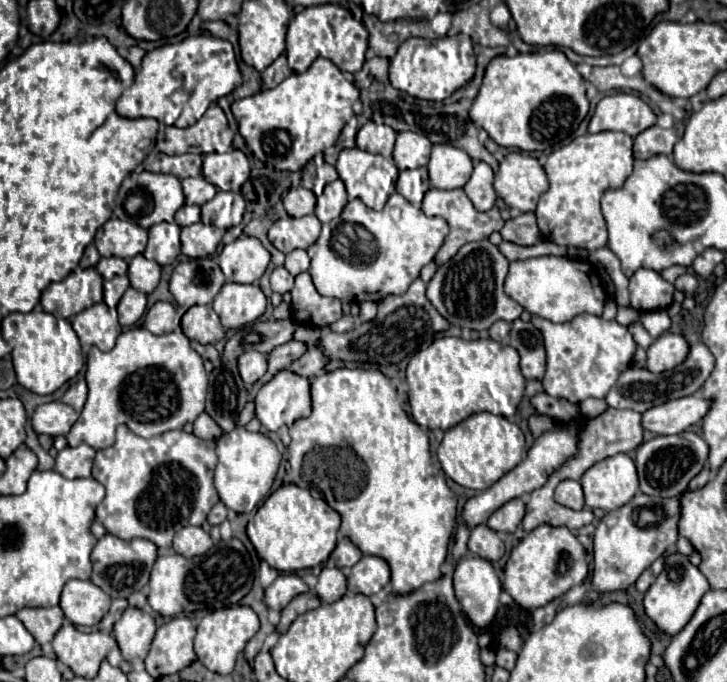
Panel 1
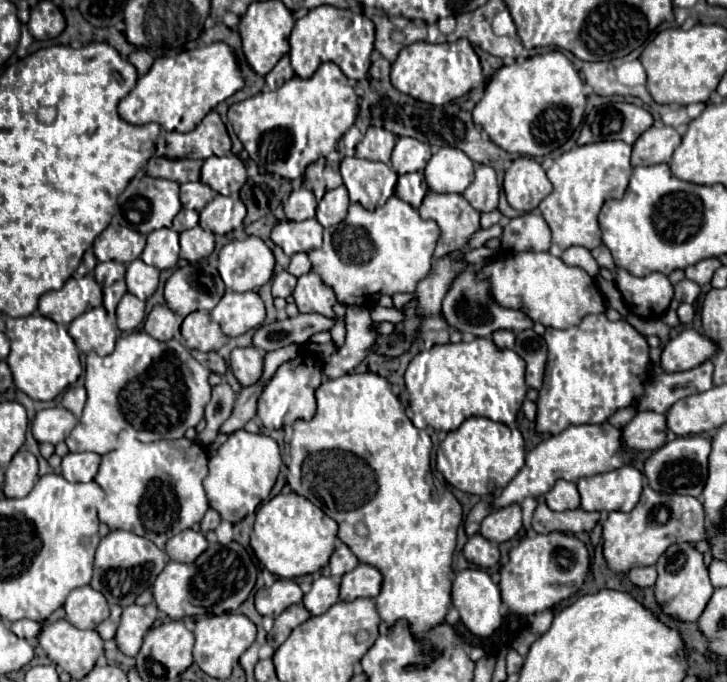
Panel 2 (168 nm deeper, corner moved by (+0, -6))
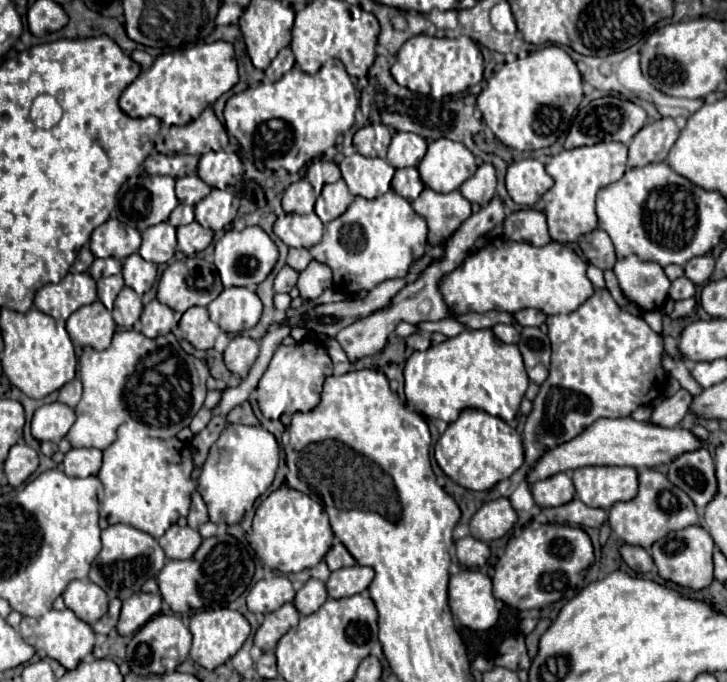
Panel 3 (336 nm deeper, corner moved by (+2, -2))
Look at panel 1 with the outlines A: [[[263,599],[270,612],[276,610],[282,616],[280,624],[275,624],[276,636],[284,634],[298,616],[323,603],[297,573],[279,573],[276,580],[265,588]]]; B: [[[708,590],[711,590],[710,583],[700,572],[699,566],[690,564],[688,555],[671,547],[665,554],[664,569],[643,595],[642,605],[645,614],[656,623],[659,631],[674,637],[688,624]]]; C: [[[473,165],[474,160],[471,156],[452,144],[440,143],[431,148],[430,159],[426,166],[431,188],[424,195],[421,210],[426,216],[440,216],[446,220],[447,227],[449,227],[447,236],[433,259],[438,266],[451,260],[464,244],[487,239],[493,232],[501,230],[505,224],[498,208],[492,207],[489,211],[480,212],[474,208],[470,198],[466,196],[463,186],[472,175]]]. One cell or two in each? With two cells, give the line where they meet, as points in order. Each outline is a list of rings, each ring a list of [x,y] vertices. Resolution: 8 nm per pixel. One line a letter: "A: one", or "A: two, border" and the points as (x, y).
A: two, border (310, 590), (296, 595), (278, 612)
B: one
C: two, border (431, 187), (438, 187), (440, 189), (462, 188)

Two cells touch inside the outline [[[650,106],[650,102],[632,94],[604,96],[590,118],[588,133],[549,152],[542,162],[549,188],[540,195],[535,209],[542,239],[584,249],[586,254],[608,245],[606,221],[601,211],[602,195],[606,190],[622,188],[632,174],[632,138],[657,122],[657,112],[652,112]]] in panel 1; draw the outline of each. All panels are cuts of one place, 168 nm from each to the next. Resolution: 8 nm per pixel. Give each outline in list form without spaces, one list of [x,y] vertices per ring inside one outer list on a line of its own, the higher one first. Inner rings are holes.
[[[620,92],[604,96],[590,118],[588,133],[619,131],[634,138],[656,124],[657,112],[652,112],[650,106],[650,102],[632,94]]]
[[[605,131],[578,136],[567,145],[552,149],[542,162],[549,181],[548,191],[540,195],[535,214],[542,239],[560,246],[584,249],[586,254],[608,245],[606,221],[602,216],[601,199],[606,190],[622,188],[632,174],[632,137],[624,132]]]

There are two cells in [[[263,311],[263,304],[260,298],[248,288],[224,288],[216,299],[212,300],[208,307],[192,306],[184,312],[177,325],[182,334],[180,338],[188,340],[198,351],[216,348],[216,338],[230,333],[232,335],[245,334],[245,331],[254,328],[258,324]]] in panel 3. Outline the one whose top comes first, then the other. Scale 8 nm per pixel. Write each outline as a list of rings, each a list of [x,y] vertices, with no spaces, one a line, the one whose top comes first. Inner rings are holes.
[[[224,288],[216,299],[208,304],[208,314],[212,322],[226,335],[245,334],[258,324],[263,304],[260,298],[248,288]]]
[[[192,306],[184,312],[177,325],[182,330],[180,338],[188,340],[198,351],[216,348],[216,338],[223,336],[223,331],[212,322],[207,307]]]

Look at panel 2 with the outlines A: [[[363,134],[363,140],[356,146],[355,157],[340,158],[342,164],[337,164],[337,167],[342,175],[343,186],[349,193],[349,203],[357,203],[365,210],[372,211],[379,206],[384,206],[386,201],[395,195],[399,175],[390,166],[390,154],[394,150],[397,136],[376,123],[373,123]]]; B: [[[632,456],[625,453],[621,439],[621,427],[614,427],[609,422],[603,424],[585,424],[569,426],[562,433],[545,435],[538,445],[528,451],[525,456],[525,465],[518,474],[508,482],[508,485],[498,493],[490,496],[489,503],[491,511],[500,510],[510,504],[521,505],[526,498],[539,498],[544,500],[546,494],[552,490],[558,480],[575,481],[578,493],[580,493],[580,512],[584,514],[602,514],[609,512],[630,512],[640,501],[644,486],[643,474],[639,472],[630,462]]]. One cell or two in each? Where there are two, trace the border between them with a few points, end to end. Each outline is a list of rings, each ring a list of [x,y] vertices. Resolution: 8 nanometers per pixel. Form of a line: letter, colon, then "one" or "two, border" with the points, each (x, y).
A: two, border (355, 157), (384, 161), (389, 165)
B: two, border (629, 462), (627, 461), (607, 471), (585, 475), (576, 482)

